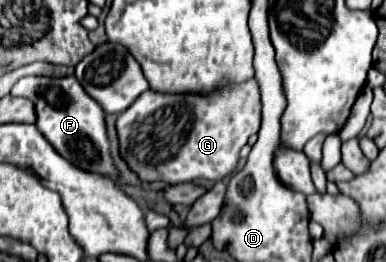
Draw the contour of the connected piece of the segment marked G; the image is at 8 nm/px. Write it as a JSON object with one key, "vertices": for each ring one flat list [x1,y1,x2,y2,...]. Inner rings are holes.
{"vertices":[[256,79,242,85,230,85,210,95,164,95,156,91,144,91,126,111,116,119,118,147,122,159,128,163,142,181,164,181,170,185,186,183,194,179,220,181,234,173,238,163,238,151,248,143,248,137,260,129,260,91]]}

